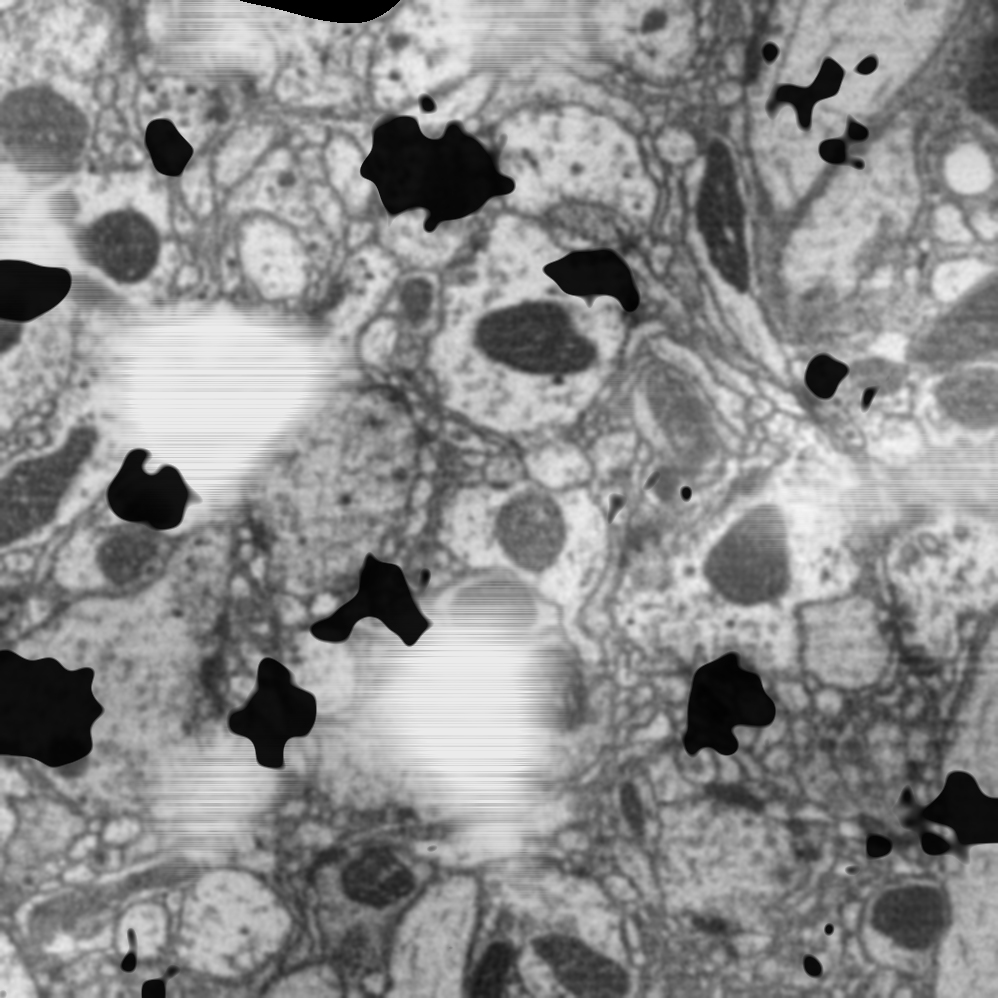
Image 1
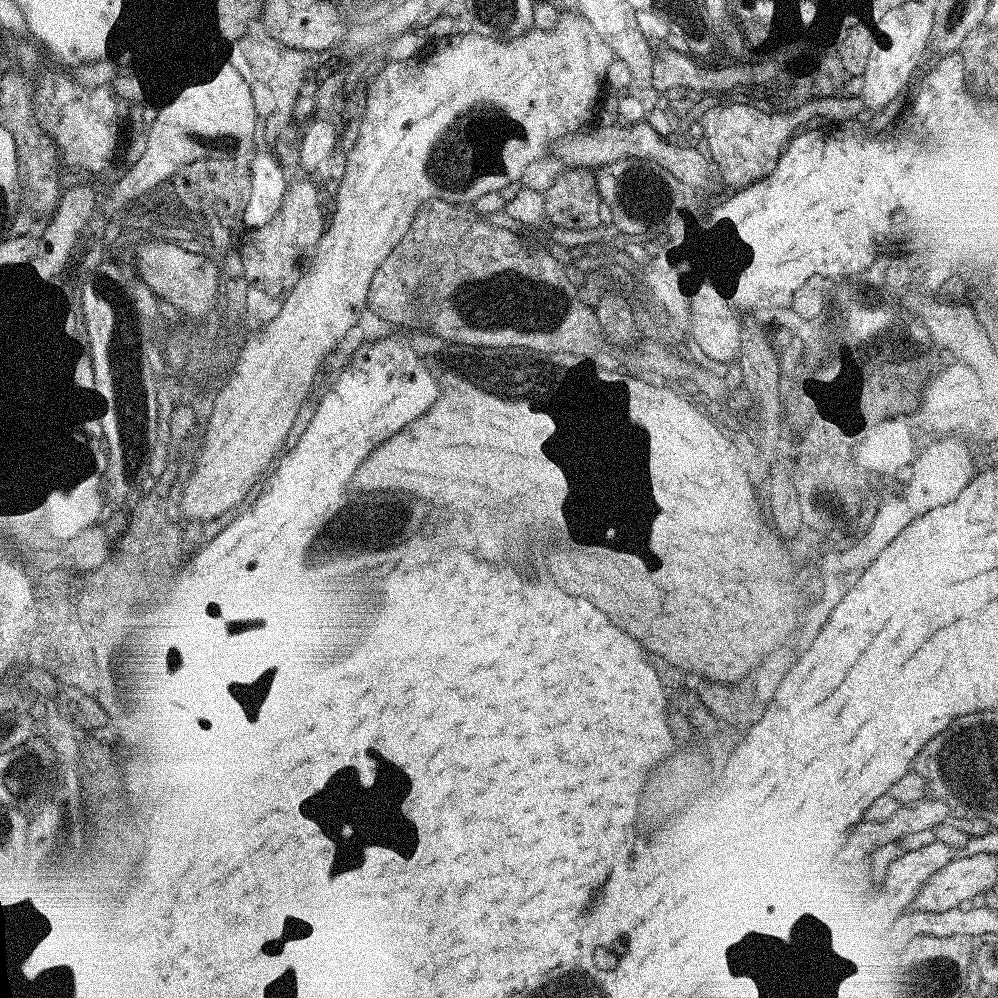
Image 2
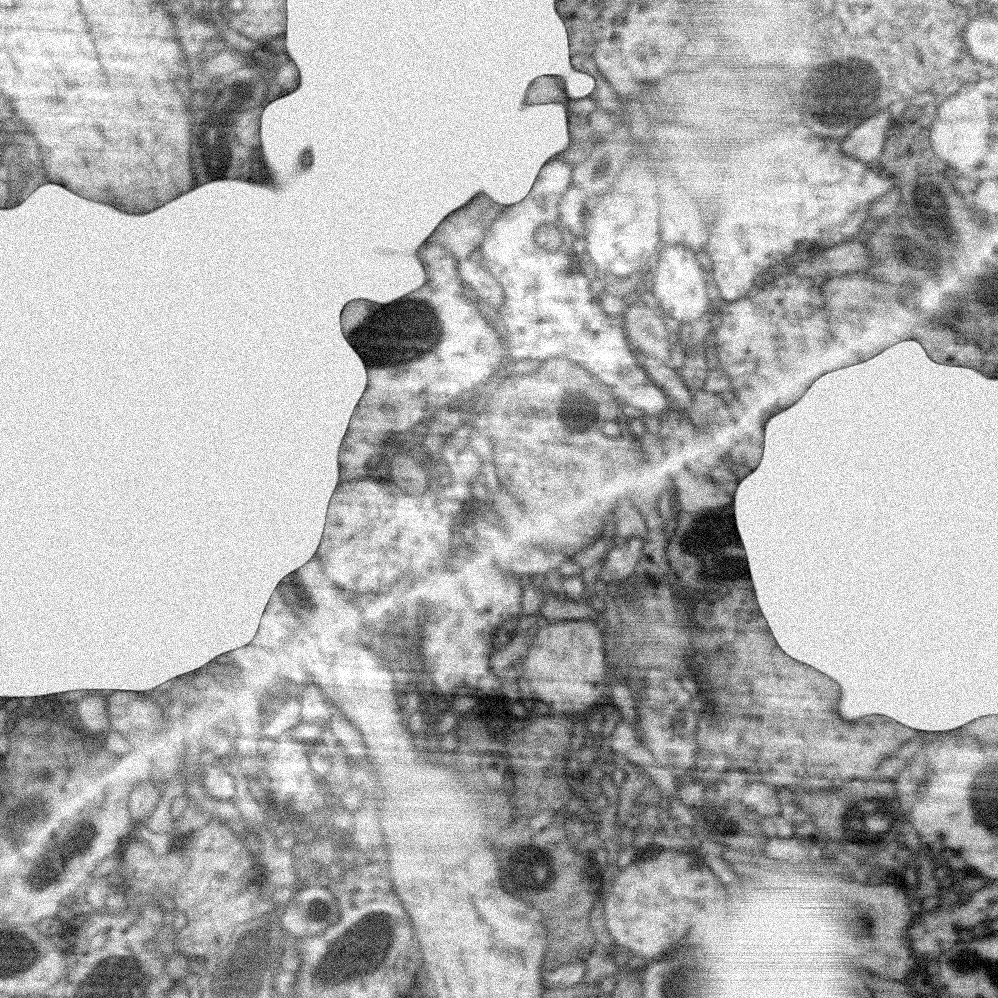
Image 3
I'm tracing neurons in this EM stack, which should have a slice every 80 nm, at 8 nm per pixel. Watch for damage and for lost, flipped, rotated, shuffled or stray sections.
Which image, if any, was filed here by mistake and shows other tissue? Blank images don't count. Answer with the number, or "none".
2

